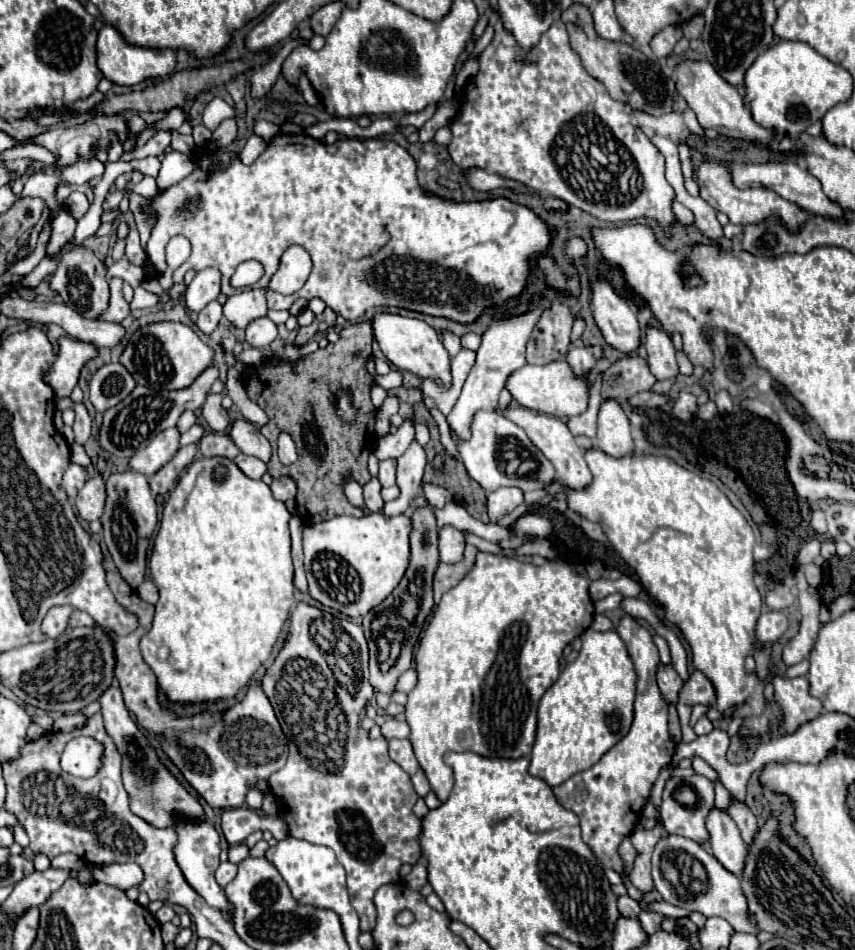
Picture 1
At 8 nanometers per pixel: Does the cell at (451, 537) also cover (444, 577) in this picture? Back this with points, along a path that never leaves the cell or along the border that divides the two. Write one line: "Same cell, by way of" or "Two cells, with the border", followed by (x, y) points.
Two cells, with the border (440, 562), (444, 562), (447, 564), (456, 564), (457, 562), (463, 560), (464, 549), (466, 544)

